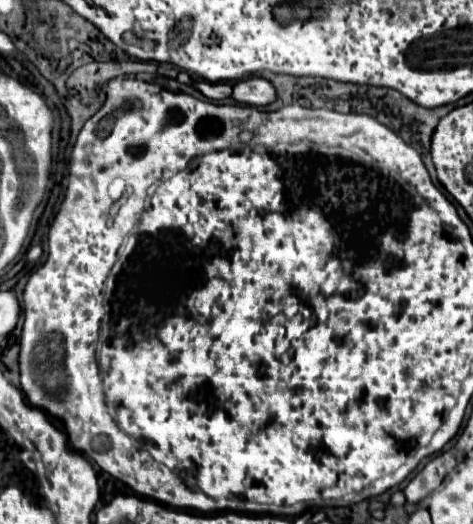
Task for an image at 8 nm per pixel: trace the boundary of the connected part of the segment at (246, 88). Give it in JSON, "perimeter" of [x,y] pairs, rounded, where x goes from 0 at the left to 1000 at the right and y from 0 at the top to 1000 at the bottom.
{"perimeter":[[[529,147],[495,162],[490,185],[516,200],[567,200],[584,189],[584,174],[571,155],[554,147]]]}

